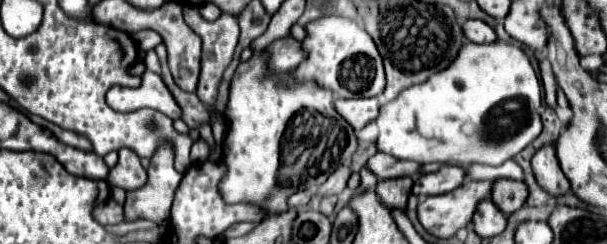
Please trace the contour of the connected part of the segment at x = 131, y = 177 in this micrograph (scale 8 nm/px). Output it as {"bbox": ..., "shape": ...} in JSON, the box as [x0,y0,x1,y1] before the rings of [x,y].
{"bbox":[107,149,147,191],"shape":[[[121,149],[119,161],[113,169],[109,169],[107,181],[115,187],[121,187],[121,189],[129,191],[129,189],[141,187],[145,183],[145,179],[147,179],[147,173],[145,173],[139,157],[129,149]]]}

